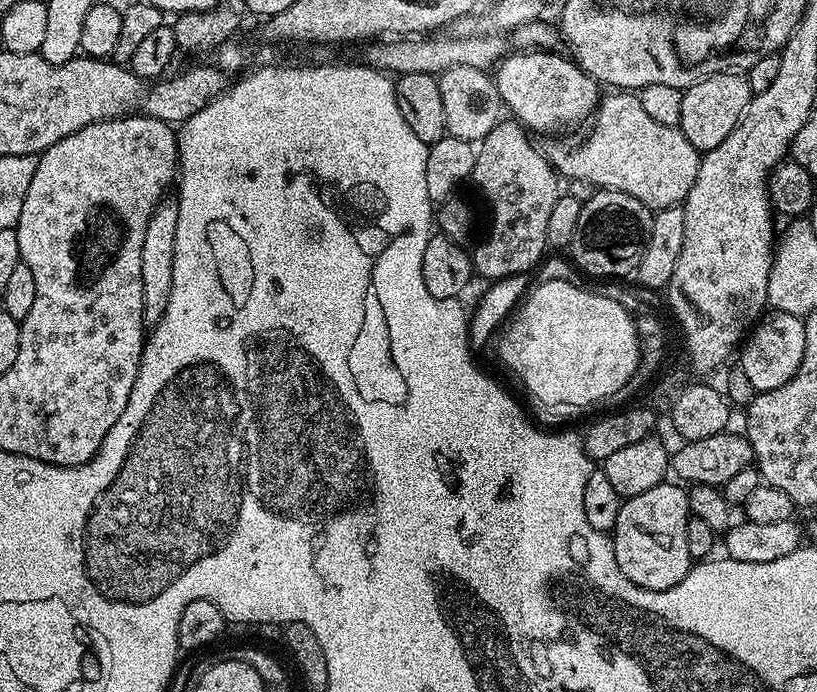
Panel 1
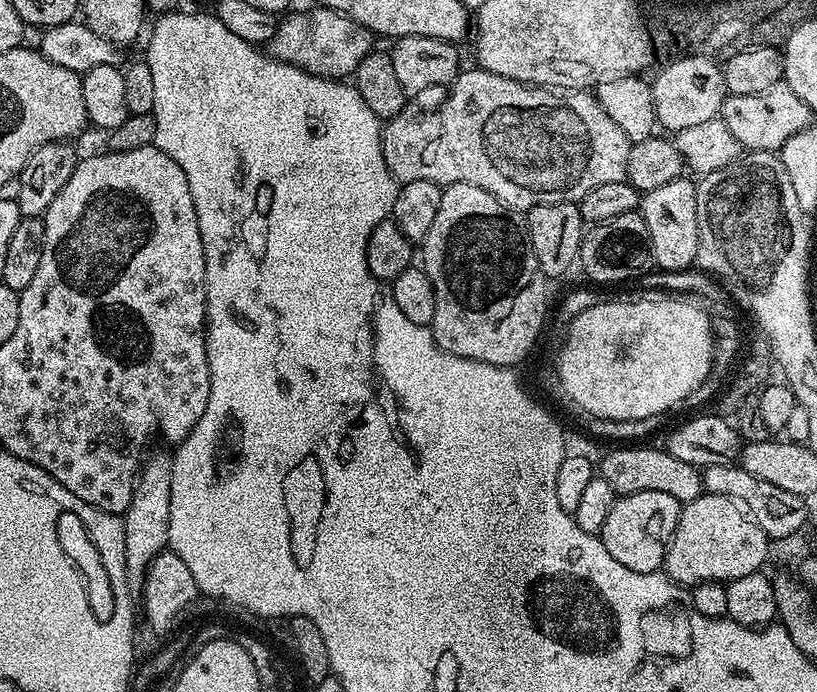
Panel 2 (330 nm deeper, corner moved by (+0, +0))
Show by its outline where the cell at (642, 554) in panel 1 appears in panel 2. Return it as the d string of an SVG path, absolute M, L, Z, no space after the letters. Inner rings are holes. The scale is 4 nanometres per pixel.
M646 490L617 498L610 515L599 532L600 541L610 550L610 558L618 558L622 566L639 572L660 572L670 538L676 529L682 505L658 490Z

